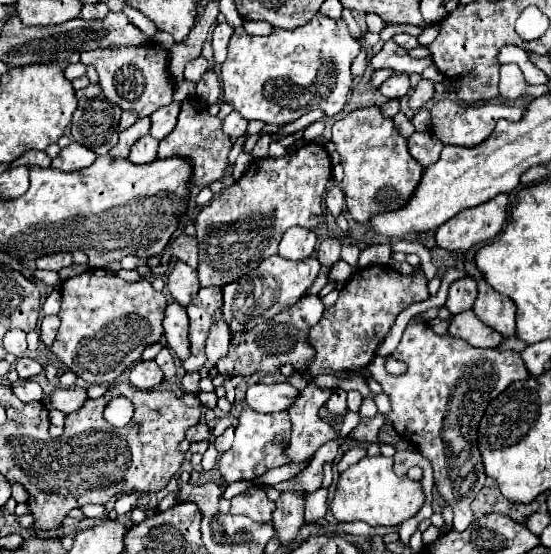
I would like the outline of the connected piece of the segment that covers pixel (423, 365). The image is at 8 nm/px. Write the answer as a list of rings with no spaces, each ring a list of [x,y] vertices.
[[[415,318],[409,320],[393,356],[407,364],[403,376],[389,376],[383,368],[381,356],[375,356],[373,364],[367,368],[389,396],[391,412],[361,418],[357,428],[347,434],[347,440],[377,443],[381,426],[391,422],[397,434],[413,444],[433,464],[435,484],[455,512],[453,528],[463,532],[475,520],[471,502],[487,478],[477,442],[479,420],[489,402],[495,400],[511,382],[527,380],[529,370],[525,368],[521,354],[515,350],[475,348],[463,338],[439,336],[427,324],[415,322]]]

